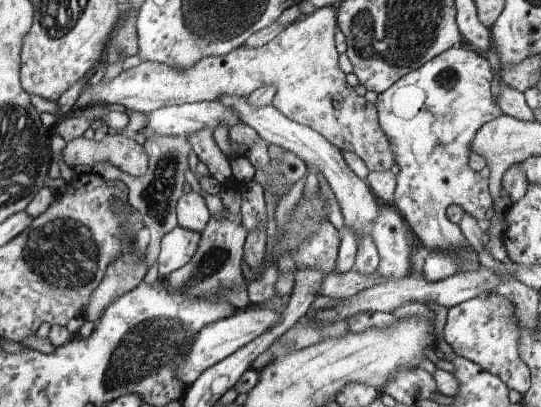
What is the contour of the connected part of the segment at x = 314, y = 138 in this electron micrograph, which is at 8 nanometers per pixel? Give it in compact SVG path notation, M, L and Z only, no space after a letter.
M222 97L221 102L227 107L233 107L234 111L242 118L245 125L249 125L266 143L277 145L285 151L296 154L306 166L315 166L321 172L321 176L330 184L331 190L339 203L345 229L350 229L356 236L356 263L354 270L360 273L371 274L378 270L380 256L378 248L372 239L372 225L378 216L380 201L369 188L366 180L360 179L345 162L343 152L333 146L324 136L321 136L314 128L296 123L284 114L281 114L272 104L254 109L247 97Z

